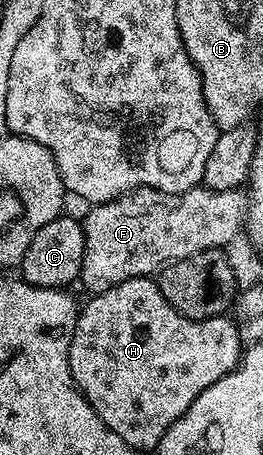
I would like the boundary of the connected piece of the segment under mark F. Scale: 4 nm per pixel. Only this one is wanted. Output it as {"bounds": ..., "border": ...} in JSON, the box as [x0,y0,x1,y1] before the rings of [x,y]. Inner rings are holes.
{"bounds":[79,186,246,294],"border":[[[197,186],[185,192],[159,192],[156,188],[135,188],[133,192],[119,196],[116,200],[108,200],[105,204],[97,204],[89,207],[87,210],[89,211],[88,217],[83,217],[82,220],[84,233],[86,234],[86,254],[82,258],[82,270],[80,271],[79,283],[81,285],[85,284],[90,290],[89,293],[95,294],[110,290],[130,278],[138,278],[139,276],[151,277],[153,274],[159,273],[165,265],[171,264],[172,261],[190,258],[200,251],[210,250],[211,248],[223,249],[236,235],[241,235],[246,211],[246,196],[245,193],[240,190],[235,192],[219,192],[218,190],[210,190],[203,186]]]}

